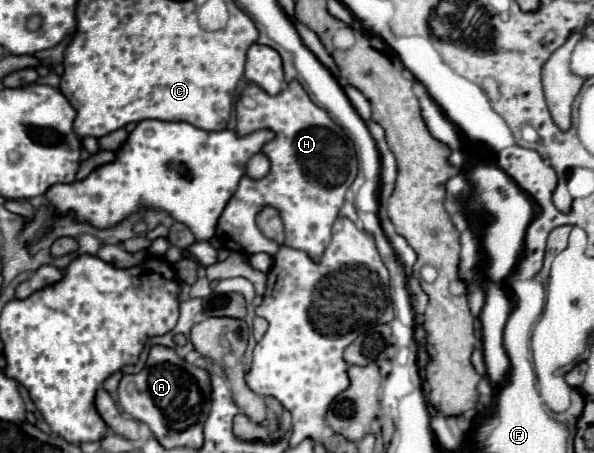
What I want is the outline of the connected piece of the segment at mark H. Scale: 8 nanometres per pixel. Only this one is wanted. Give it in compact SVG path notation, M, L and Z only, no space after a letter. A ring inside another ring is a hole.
M291 81L281 93L269 95L259 85L251 83L237 101L237 133L247 135L257 129L273 129L275 139L263 147L263 153L271 161L271 171L261 181L241 177L239 189L227 203L217 223L217 239L229 251L251 253L277 253L277 243L261 237L255 215L263 205L273 205L285 227L285 245L307 251L313 259L319 259L331 241L331 227L345 201L345 191L357 177L357 157L349 137L343 129L317 107L299 81Z

